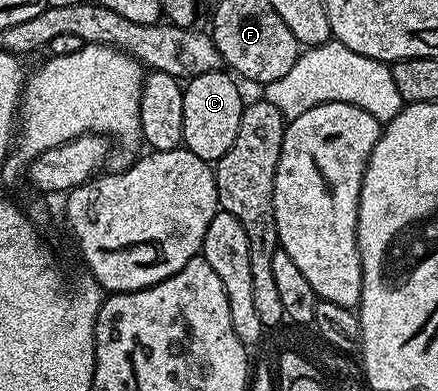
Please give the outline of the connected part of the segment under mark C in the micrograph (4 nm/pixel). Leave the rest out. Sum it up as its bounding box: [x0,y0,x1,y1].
[183,69,247,165]

